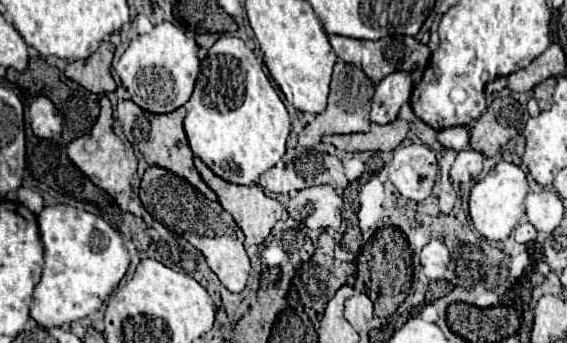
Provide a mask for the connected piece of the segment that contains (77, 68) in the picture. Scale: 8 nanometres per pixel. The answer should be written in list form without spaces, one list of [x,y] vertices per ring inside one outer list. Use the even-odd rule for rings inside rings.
[[[102,42],[100,48],[86,60],[76,60],[66,66],[66,78],[84,86],[94,94],[110,94],[116,90],[116,82],[112,78],[112,58],[114,46],[110,42]]]

